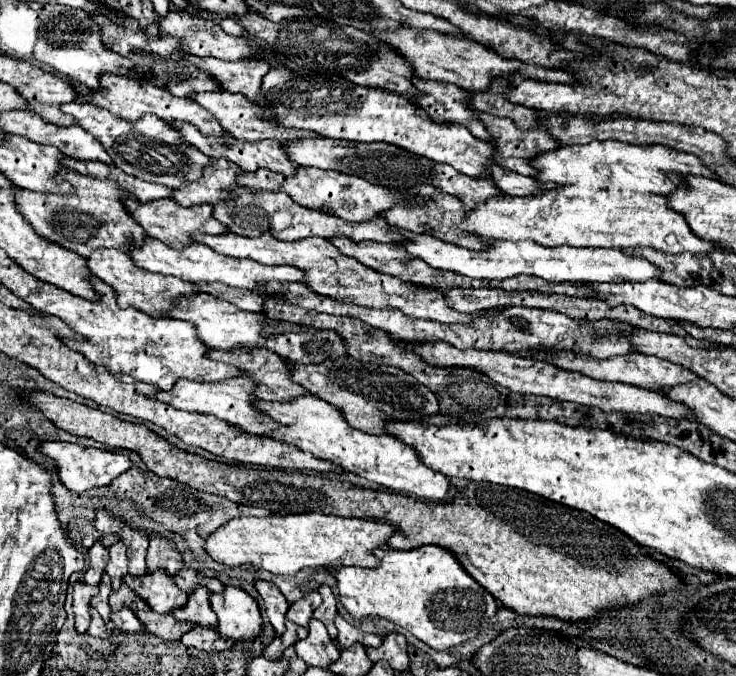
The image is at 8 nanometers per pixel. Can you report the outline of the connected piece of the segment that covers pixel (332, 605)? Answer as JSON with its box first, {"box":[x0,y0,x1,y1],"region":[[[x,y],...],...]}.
{"box":[313,585,337,641],"region":[[[321,585],[319,587],[319,593],[323,597],[323,603],[319,609],[315,609],[313,617],[319,619],[327,631],[329,631],[329,637],[335,641],[337,639],[337,629],[335,629],[335,617],[337,617],[337,603],[335,603],[335,595],[333,591],[327,587],[327,585]]]}

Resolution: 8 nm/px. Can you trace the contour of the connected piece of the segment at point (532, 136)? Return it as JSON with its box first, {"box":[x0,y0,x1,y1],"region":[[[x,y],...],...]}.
{"box":[475,113,559,175],"region":[[[479,113],[475,117],[491,133],[491,145],[495,147],[493,161],[503,169],[515,171],[519,175],[535,175],[531,159],[543,151],[559,147],[559,143],[555,143],[541,127],[519,129],[513,121],[489,113]]]}

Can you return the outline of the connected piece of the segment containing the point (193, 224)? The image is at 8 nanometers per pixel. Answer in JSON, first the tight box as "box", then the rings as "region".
{"box":[123,199,229,249],"region":[[[123,199],[123,205],[127,207],[127,213],[145,229],[147,235],[167,243],[169,247],[177,247],[183,249],[187,247],[191,241],[189,233],[191,231],[203,231],[203,233],[223,233],[229,231],[227,227],[223,227],[223,223],[215,221],[211,215],[211,205],[193,205],[193,207],[181,207],[177,205],[173,199],[153,199],[149,203],[141,203],[137,199]]]}

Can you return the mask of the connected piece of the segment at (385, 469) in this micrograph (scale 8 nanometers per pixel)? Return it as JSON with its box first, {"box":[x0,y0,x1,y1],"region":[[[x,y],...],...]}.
{"box":[255,395,449,499],"region":[[[313,395],[293,397],[289,401],[255,401],[255,407],[267,415],[269,419],[281,423],[279,429],[269,431],[267,437],[275,441],[283,441],[287,445],[297,447],[299,451],[311,453],[317,459],[331,461],[343,471],[365,477],[373,483],[379,483],[387,489],[409,493],[421,499],[443,499],[449,489],[449,479],[427,465],[423,465],[415,453],[415,449],[403,445],[399,439],[391,435],[369,435],[365,431],[347,427],[339,415],[335,415],[335,407],[327,407],[321,399]]]}

